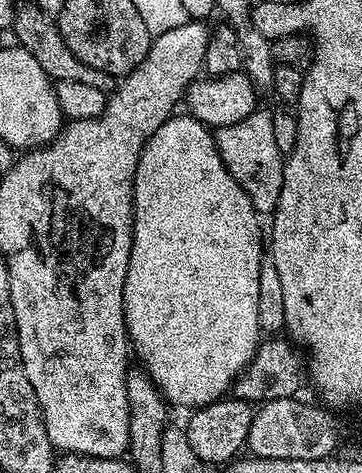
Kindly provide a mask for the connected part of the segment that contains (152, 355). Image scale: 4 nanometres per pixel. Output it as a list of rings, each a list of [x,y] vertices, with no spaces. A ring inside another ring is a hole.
[[[193,116],[167,118],[144,143],[144,151],[140,154],[136,178],[132,181],[132,251],[126,272],[124,285],[124,329],[128,332],[131,349],[141,358],[143,369],[152,383],[160,390],[165,399],[173,407],[192,406],[199,408],[209,406],[211,402],[218,402],[233,389],[234,383],[243,374],[245,368],[252,363],[257,347],[262,341],[262,331],[258,322],[258,272],[260,259],[265,257],[266,246],[260,243],[261,219],[252,207],[252,202],[246,192],[230,176],[226,164],[216,147],[213,133],[203,122]]]

